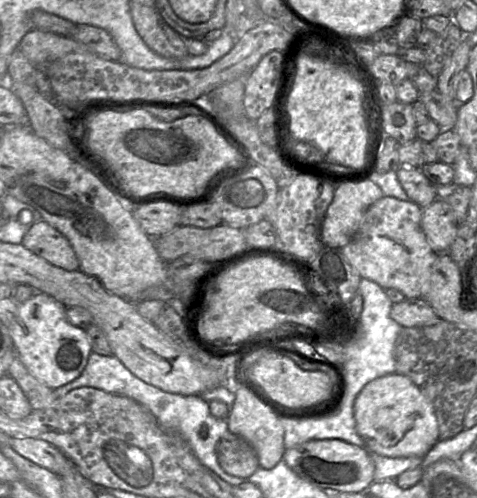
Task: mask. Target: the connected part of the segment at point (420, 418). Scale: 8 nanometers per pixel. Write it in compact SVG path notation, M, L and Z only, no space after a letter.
M399 373L376 378L366 384L355 399L354 417L366 450L382 456L424 457L439 440L432 403L410 378Z

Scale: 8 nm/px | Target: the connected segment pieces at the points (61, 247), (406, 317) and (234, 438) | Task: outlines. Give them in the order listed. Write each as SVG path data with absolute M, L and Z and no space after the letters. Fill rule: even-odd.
M43 219L30 225L21 244L54 266L67 271L79 269L78 258L68 239Z
M406 298L400 303L395 303L390 315L402 327L430 326L443 320L424 298Z
M229 430L217 442L215 451L221 468L232 476L246 478L260 467L253 447Z

